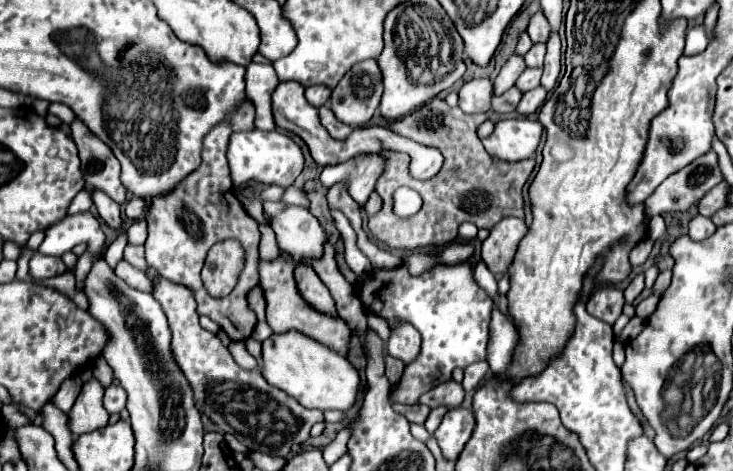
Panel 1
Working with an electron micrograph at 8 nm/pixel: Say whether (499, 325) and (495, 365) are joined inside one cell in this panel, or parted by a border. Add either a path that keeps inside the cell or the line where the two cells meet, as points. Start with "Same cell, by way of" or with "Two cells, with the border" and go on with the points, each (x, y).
Same cell, by way of (501, 345)

